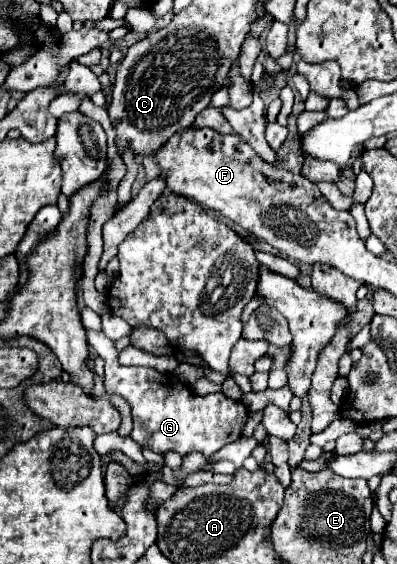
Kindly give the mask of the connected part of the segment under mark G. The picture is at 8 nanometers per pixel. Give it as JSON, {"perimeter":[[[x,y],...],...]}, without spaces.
{"perimeter":[[[86,330],[88,344],[96,350],[96,354],[104,360],[104,388],[108,394],[122,394],[126,402],[132,408],[134,418],[134,430],[132,438],[140,446],[152,448],[156,454],[162,454],[166,450],[174,450],[180,456],[186,456],[188,452],[202,452],[206,456],[214,454],[222,446],[234,442],[242,434],[242,426],[246,424],[248,410],[242,402],[230,400],[224,394],[206,394],[198,396],[192,392],[190,386],[180,382],[174,374],[162,374],[154,368],[146,366],[122,366],[118,364],[118,352],[114,348],[114,342],[104,334],[96,330]]]}

